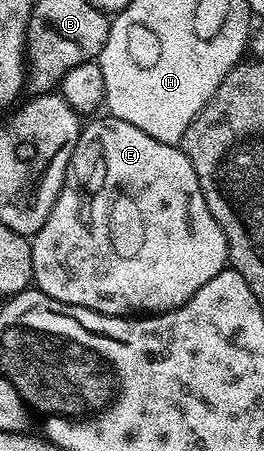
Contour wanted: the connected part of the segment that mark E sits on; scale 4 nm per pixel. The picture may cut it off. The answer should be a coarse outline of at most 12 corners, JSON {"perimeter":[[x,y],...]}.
{"perimeter":[[92,118],[34,286],[172,311],[229,263],[182,146]]}

